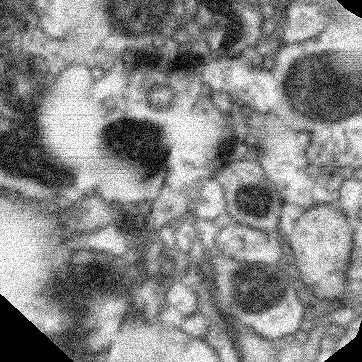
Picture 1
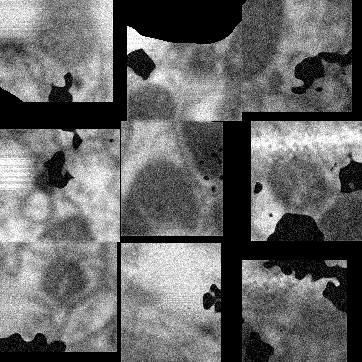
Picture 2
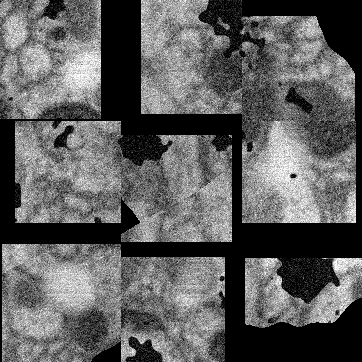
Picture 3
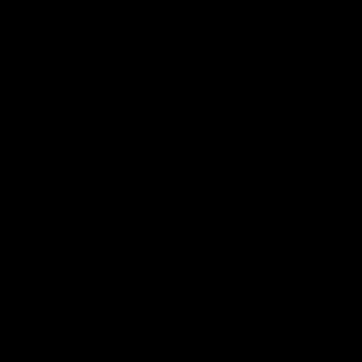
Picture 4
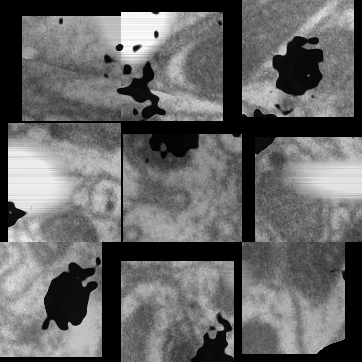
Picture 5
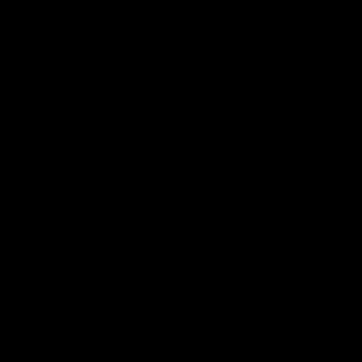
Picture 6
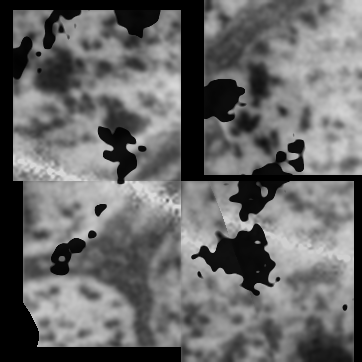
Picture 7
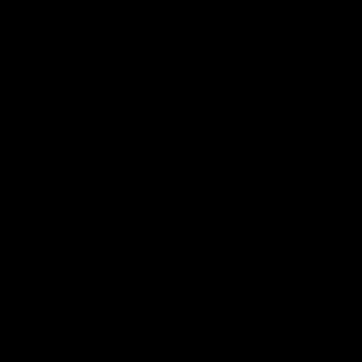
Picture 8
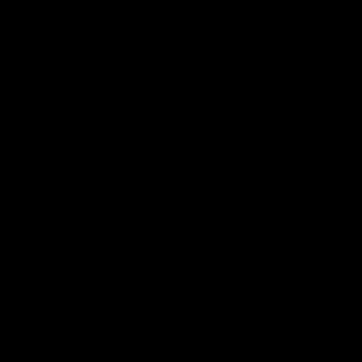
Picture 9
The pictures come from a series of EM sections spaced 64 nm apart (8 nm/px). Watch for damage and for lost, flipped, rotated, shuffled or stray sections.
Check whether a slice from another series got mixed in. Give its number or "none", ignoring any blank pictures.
7

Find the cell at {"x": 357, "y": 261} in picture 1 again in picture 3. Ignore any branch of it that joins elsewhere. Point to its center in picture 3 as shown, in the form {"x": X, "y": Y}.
{"x": 274, "y": 294}

